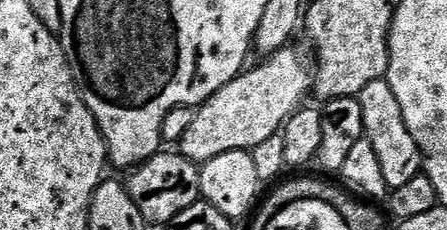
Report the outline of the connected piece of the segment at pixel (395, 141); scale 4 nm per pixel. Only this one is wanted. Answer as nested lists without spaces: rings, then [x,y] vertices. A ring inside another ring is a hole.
[[[385,79],[368,83],[357,99],[360,107],[364,107],[364,140],[372,143],[380,159],[387,190],[416,179],[416,175],[423,172],[422,152],[416,147],[416,139],[412,139],[412,131],[408,131],[408,123],[404,123],[404,111],[400,111],[400,102],[390,84]]]

